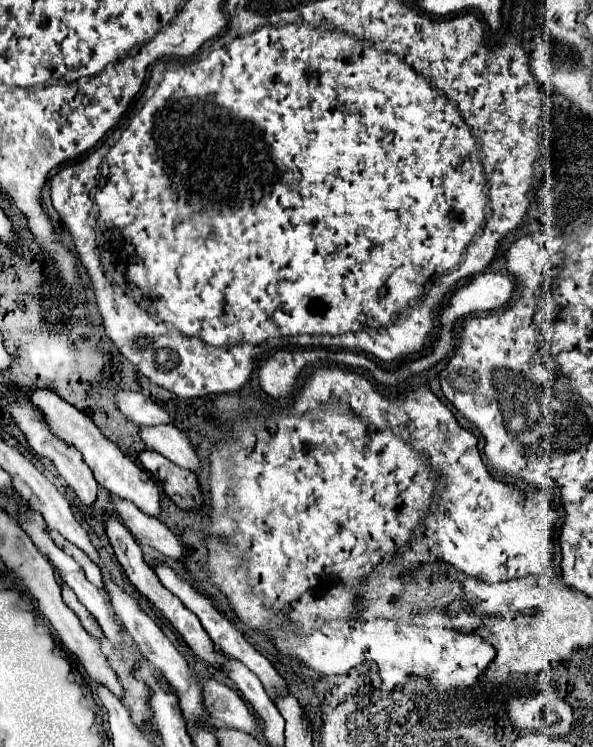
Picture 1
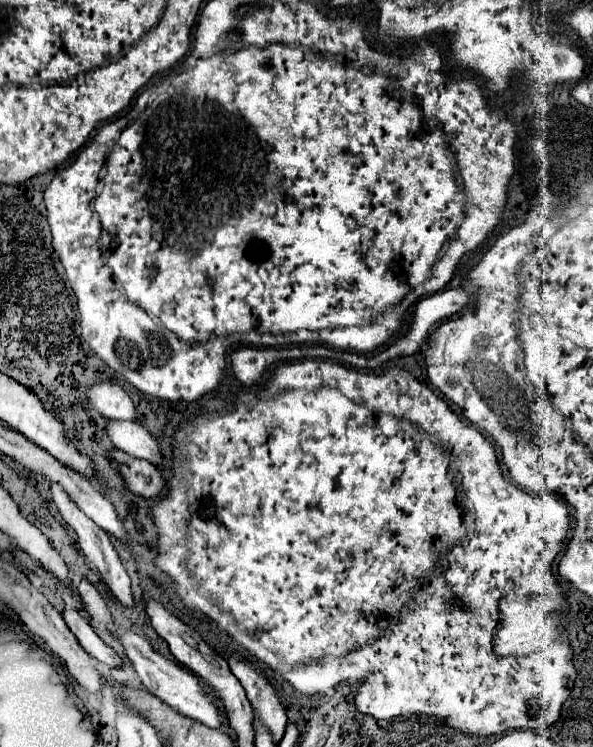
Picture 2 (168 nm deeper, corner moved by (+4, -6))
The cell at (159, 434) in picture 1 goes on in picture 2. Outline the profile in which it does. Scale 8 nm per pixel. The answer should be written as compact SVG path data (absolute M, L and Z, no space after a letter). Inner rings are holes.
M109 420L105 430L107 430L107 436L117 450L123 450L123 452L127 452L129 456L135 456L135 458L149 460L153 464L163 462L157 440L139 422Z

